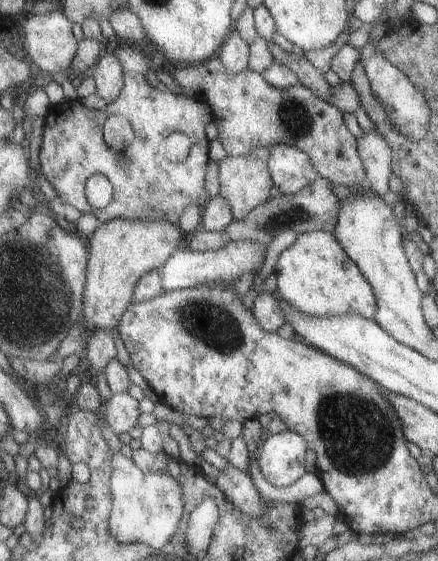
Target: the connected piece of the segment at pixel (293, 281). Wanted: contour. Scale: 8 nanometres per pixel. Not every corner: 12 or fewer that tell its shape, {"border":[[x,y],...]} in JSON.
{"border":[[330,231],[280,252],[270,287],[299,312],[373,319],[370,286]]}

